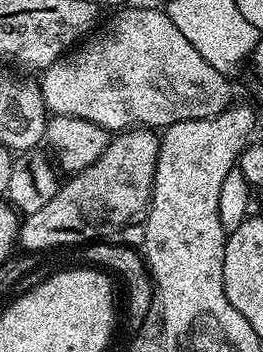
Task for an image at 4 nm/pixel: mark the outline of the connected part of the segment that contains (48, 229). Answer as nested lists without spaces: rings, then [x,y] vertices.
[[[133,128],[117,133],[94,165],[87,166],[77,174],[71,175],[61,185],[54,200],[50,200],[50,204],[38,208],[38,212],[27,215],[19,223],[19,249],[52,250],[55,246],[76,246],[79,242],[88,244],[93,240],[115,235],[124,226],[133,225],[147,211],[152,200],[156,157],[160,151],[160,138],[152,134],[155,133],[148,128]]]

